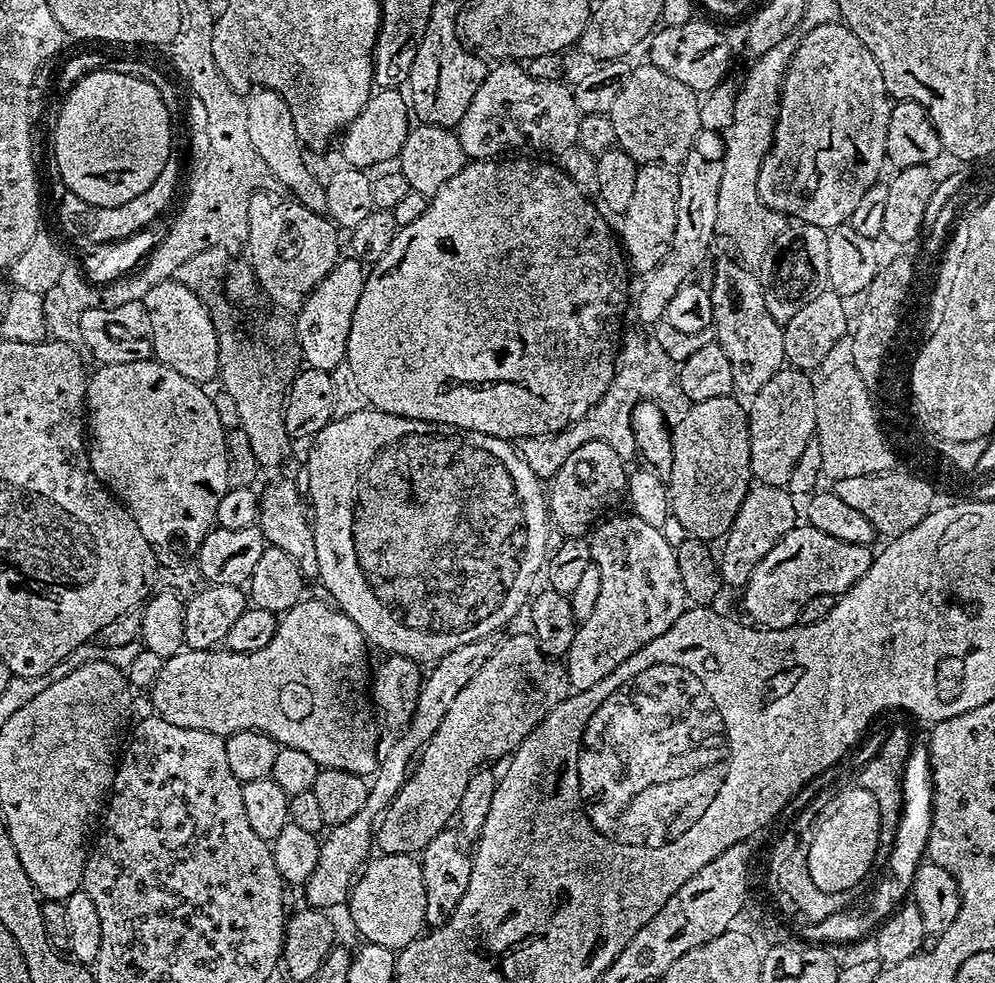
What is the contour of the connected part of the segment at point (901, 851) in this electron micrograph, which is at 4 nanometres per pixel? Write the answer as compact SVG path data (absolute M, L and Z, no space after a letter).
M915 741L908 761L904 767L904 809L898 822L898 830L894 838L894 854L886 862L888 868L880 885L872 892L872 897L865 902L864 908L849 903L847 906L835 910L825 911L822 922L803 925L798 932L799 939L821 946L832 944L856 944L873 935L876 929L909 899L914 874L918 866L925 859L928 850L928 839L932 829L932 761L929 758L927 743Z

